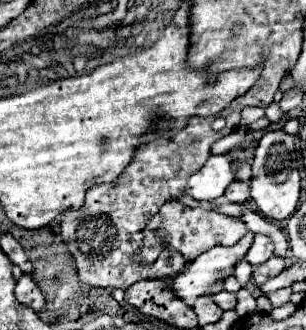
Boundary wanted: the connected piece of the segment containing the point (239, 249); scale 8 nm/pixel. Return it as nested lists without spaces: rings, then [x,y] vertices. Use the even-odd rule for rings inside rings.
[[[247,231],[247,233],[243,235],[243,239],[237,241],[235,245],[227,247],[217,245],[213,247],[213,249],[201,253],[201,257],[197,257],[197,261],[193,261],[193,265],[187,265],[187,269],[183,269],[179,275],[175,275],[175,277],[171,279],[169,287],[173,289],[175,297],[179,297],[181,301],[185,301],[185,305],[193,307],[197,297],[201,297],[201,295],[215,295],[215,293],[223,291],[223,289],[225,289],[225,285],[223,285],[225,279],[231,277],[231,275],[233,275],[231,271],[235,269],[235,265],[245,259],[245,255],[247,255],[251,243],[253,243],[253,233]],[[219,271],[223,271],[223,273],[219,273]]]

